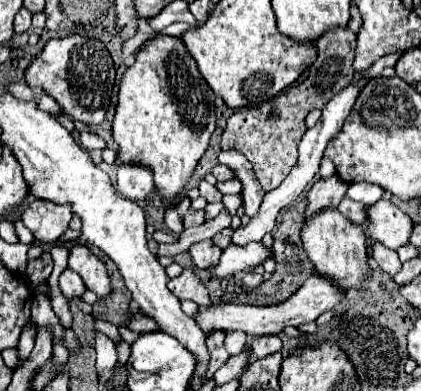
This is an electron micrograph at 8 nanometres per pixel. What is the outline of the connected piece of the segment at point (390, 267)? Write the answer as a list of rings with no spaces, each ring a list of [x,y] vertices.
[[[380,242],[374,244],[374,250],[372,250],[372,258],[378,262],[378,266],[388,274],[388,276],[396,276],[402,262],[398,258],[398,254],[386,246],[382,246]]]

